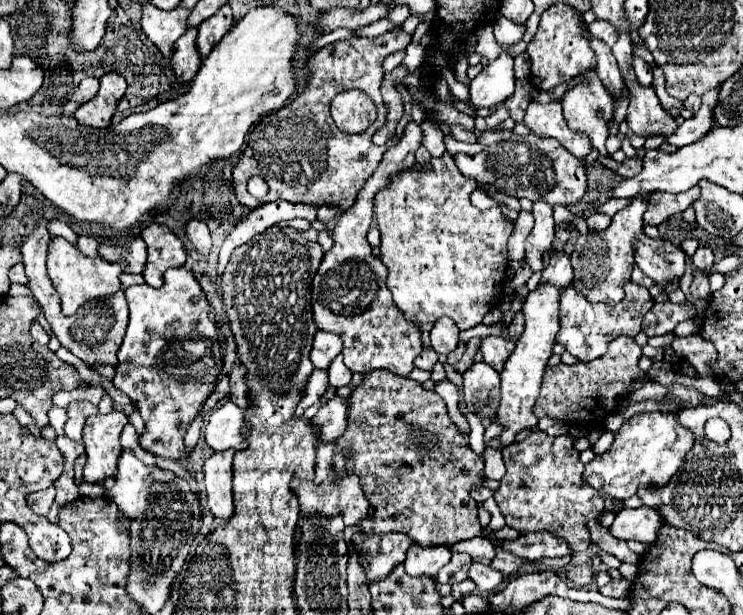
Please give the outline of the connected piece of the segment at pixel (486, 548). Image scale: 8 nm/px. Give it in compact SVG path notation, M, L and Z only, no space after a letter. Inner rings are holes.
M474 537L474 539L468 539L464 543L456 543L452 547L452 551L464 551L470 557L486 557L486 559L494 557L494 547L486 537Z

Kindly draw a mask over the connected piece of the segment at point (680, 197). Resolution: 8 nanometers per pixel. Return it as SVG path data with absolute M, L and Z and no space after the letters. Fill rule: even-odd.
M692 187L684 193L668 193L668 191L656 191L650 197L650 205L643 215L644 223L658 226L672 215L682 213L686 207L690 207L700 195L700 187Z

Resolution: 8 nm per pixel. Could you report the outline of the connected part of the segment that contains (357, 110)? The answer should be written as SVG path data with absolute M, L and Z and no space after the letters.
M344 91L332 99L332 119L340 131L360 133L376 119L376 107L362 91Z

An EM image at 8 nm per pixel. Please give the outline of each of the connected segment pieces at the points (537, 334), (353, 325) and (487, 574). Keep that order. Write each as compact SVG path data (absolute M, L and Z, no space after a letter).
M538 283L538 287L534 291L530 291L530 295L524 301L524 307L522 307L522 313L526 317L524 331L516 339L516 349L512 351L512 355L508 357L508 361L504 363L504 369L500 373L500 377L502 377L502 383L500 383L502 401L500 401L500 407L498 407L496 415L498 415L498 421L506 427L504 433L500 435L504 447L514 441L518 431L522 431L526 427L534 427L538 423L538 419L532 413L532 407L538 399L540 381L542 381L546 363L552 355L554 337L560 329L560 325L558 325L558 305L560 305L560 291L552 283Z
M408 121L400 141L384 153L374 175L368 179L366 187L358 193L354 207L340 215L334 227L334 247L324 253L322 265L314 277L314 319L318 329L330 331L342 337L344 341L344 363L354 373L370 373L374 369L388 369L398 375L410 375L414 369L414 359L422 351L420 335L416 323L410 323L406 315L394 305L392 293L386 287L388 269L372 253L366 233L372 221L372 201L378 189L382 189L392 173L408 169L416 163L414 153L422 147L424 131L420 123Z
M472 563L468 577L476 583L476 587L480 591L496 591L504 581L504 575L500 571L496 571L492 565L484 565L484 563Z

